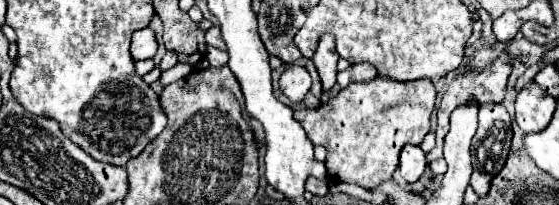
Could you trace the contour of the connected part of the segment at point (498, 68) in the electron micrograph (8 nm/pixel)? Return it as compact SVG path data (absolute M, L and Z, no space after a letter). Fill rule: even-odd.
M501 52L493 62L489 62L481 72L475 72L475 70L463 70L457 78L451 80L443 100L441 100L441 108L439 108L439 126L437 126L437 146L427 154L427 162L431 160L439 160L443 158L443 138L445 134L449 132L449 116L451 112L461 106L461 104L467 104L467 102L473 102L477 106L483 106L483 104L499 104L503 98L505 98L505 86L507 86L507 76L511 74L511 58Z

